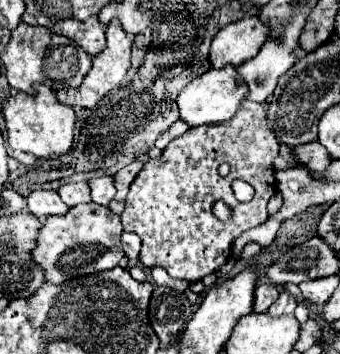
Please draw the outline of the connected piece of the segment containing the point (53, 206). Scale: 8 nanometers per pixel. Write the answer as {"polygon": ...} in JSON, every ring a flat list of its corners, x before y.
{"polygon":[[55,190,31,192,27,198,27,206,29,206,29,212,37,218,51,216,51,214,65,214,69,210,69,206,63,204,63,200,59,198,59,194]]}

